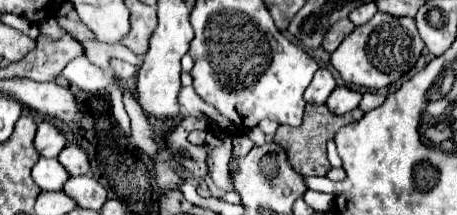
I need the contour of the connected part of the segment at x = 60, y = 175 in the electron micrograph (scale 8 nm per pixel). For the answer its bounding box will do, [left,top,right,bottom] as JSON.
[32,158,68,190]

